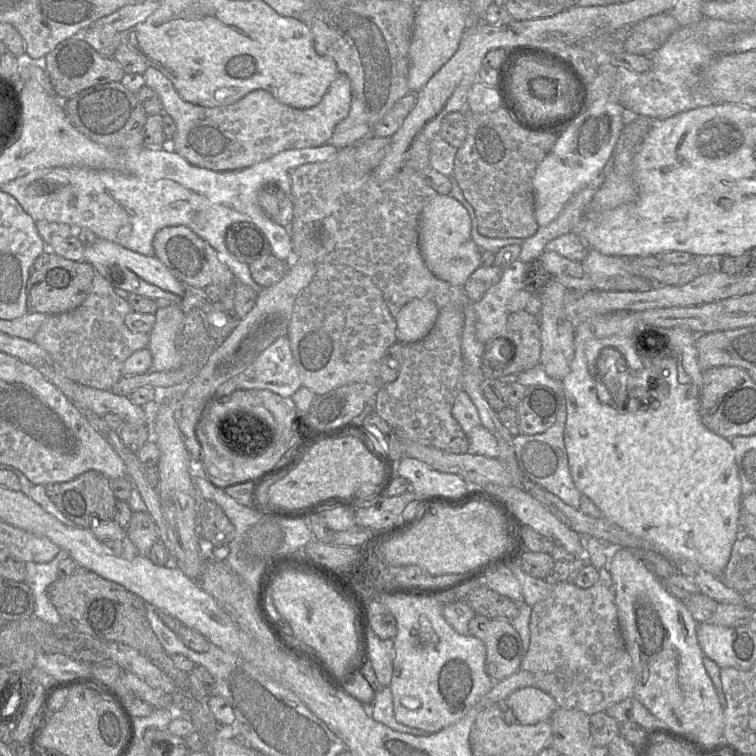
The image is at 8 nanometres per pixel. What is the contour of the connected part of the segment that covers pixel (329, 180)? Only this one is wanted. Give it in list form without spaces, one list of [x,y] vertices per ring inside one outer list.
[[[347,146],[338,149],[338,151],[326,161],[307,163],[295,168],[291,173],[291,187],[291,198],[294,204],[294,209],[293,218],[288,227],[288,230],[290,233],[292,247],[295,250],[297,256],[307,259],[315,263],[316,265],[346,265],[368,276],[382,292],[389,311],[394,318],[398,315],[398,313],[406,303],[415,298],[428,298],[433,300],[437,305],[439,311],[450,302],[451,296],[453,294],[453,288],[455,288],[456,286],[452,286],[448,282],[436,277],[429,270],[424,262],[419,248],[418,239],[421,212],[425,205],[428,204],[438,193],[427,184],[427,182],[418,172],[404,165],[397,172],[397,174],[390,179],[386,181],[378,181],[371,174],[371,172],[363,172],[359,169],[358,163],[355,160],[354,146]]]

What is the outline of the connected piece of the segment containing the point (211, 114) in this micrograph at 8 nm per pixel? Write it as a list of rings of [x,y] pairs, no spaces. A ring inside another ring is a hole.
[[[149,66],[143,75],[145,85],[153,89],[161,100],[162,114],[169,115],[175,122],[176,132],[168,143],[168,147],[190,164],[213,171],[240,170],[284,150],[314,147],[327,143],[335,127],[348,116],[352,101],[350,79],[342,73],[332,82],[321,101],[311,108],[293,108],[282,104],[263,89],[254,90],[233,104],[207,108],[184,101],[172,82],[159,70]]]

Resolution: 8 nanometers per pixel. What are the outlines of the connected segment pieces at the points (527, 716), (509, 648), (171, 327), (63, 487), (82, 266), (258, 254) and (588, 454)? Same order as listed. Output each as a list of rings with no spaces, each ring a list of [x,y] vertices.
[[[536,687],[520,688],[505,698],[517,723],[533,725],[549,721],[557,705],[553,697]]]
[[[475,615],[468,623],[468,631],[485,644],[485,671],[494,682],[502,681],[520,669],[524,650],[511,621]]]
[[[180,303],[158,308],[150,330],[147,348],[152,355],[150,371],[165,371],[180,367],[180,355],[175,337],[182,329],[185,313]]]
[[[89,470],[66,482],[46,484],[45,489],[57,509],[78,528],[91,529],[96,523],[113,520],[118,500],[111,489],[110,479],[97,471]]]
[[[46,249],[30,268],[26,286],[28,311],[57,315],[76,309],[88,296],[95,273],[85,260],[68,260]]]
[[[237,222],[226,231],[225,242],[229,252],[248,266],[271,253],[269,240],[253,222]]]
[[[659,327],[655,335],[667,340],[666,347],[667,350],[670,350],[669,358],[663,365],[659,365],[657,363],[657,356],[658,359],[666,358],[663,354],[654,354],[655,359],[653,359],[653,363],[647,363],[643,360],[643,366],[641,367],[639,360],[635,359],[635,370],[629,372],[629,368],[627,368],[626,373],[625,369],[622,369],[620,372],[618,367],[617,372],[613,375],[613,382],[615,378],[621,379],[622,371],[623,375],[626,375],[623,377],[623,381],[617,381],[617,384],[612,387],[611,397],[614,399],[614,402],[610,402],[612,406],[608,406],[598,399],[596,385],[588,370],[583,348],[575,348],[575,356],[570,364],[570,372],[561,381],[566,398],[567,420],[564,428],[564,444],[568,456],[569,470],[576,488],[581,494],[586,495],[594,502],[605,518],[627,532],[645,539],[655,546],[656,551],[663,556],[669,559],[692,561],[712,575],[722,577],[727,563],[729,562],[732,547],[740,535],[740,517],[742,513],[741,499],[743,495],[741,491],[741,481],[734,460],[734,449],[728,439],[709,430],[702,423],[699,415],[699,399],[703,385],[704,371],[700,368],[698,362],[698,351],[696,347],[697,335],[689,330],[678,327]]]

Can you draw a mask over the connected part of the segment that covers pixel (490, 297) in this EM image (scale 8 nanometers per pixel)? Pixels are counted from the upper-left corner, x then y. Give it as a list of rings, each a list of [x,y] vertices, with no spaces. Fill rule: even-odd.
[[[515,261],[503,269],[500,281],[489,288],[481,300],[473,303],[477,314],[476,336],[482,343],[498,335],[507,323],[508,304],[512,297],[524,288],[526,263]]]

